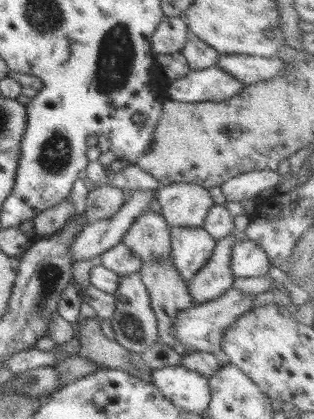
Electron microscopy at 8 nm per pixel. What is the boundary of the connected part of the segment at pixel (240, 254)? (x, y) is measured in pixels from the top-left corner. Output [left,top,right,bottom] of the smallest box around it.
[230,238,274,278]

